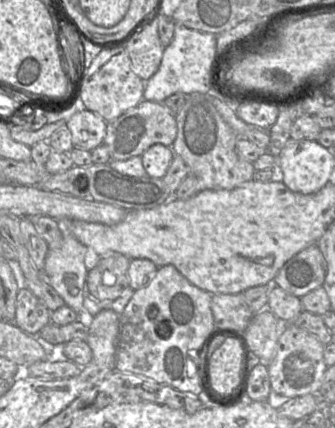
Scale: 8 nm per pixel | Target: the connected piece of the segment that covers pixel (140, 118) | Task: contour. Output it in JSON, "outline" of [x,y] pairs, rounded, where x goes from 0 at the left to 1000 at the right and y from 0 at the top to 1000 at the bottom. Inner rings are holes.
{"outline":[[[427,234],[334,285],[319,285],[310,336],[328,355],[328,374],[379,374],[421,364],[460,336],[513,341],[528,315],[528,290],[516,266],[487,241]]]}

